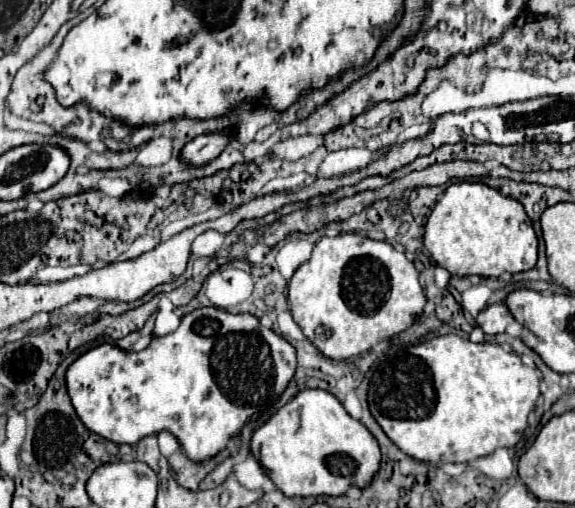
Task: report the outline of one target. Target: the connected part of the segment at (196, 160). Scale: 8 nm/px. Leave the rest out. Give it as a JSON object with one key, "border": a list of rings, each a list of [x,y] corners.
{"border":[[[222,133],[200,135],[184,145],[184,149],[180,151],[180,159],[190,167],[202,167],[212,159],[216,159],[230,141],[232,135],[222,135]]]}

